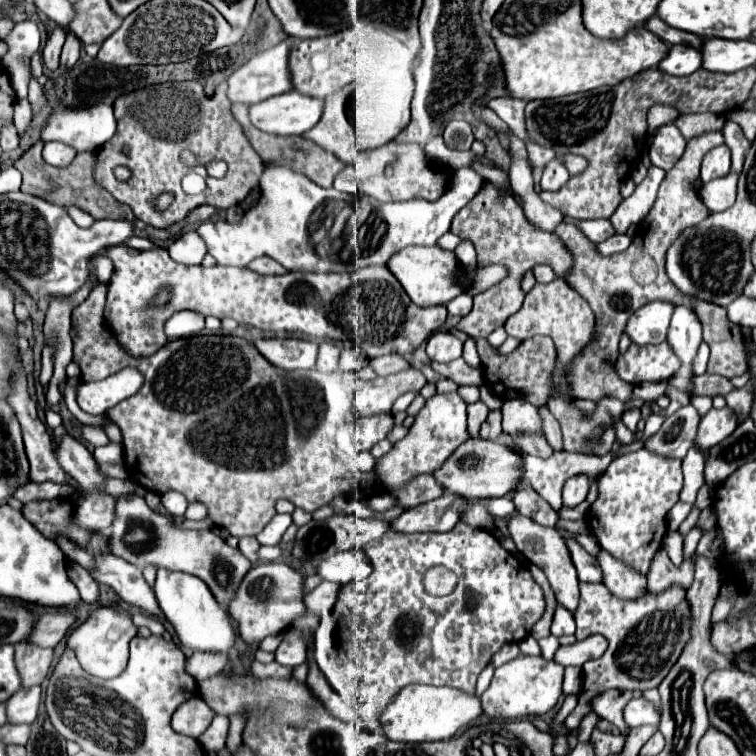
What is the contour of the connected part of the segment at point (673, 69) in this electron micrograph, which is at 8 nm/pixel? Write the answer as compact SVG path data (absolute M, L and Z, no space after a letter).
M676 44L670 48L670 58L666 58L666 62L662 62L662 66L658 68L674 76L688 76L702 70L702 62L704 54L700 48Z

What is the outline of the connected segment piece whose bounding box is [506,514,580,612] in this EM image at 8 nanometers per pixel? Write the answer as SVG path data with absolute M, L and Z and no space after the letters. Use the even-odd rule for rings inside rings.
M514 514L506 520L506 526L508 526L508 532L516 544L516 548L526 556L528 562L536 564L538 568L544 570L554 594L556 594L556 600L558 604L562 604L566 610L574 612L578 608L578 576L576 576L576 570L574 570L574 564L570 560L570 554L566 550L566 544L564 544L564 538L558 534L556 528L544 528L544 526L538 526L534 520L526 518L526 516L520 516L520 514Z

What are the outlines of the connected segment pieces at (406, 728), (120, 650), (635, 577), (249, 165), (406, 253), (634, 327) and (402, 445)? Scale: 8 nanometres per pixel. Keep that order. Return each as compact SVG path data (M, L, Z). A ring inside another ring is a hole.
M410 684L402 688L398 698L380 712L380 724L382 724L384 734L394 742L440 742L440 740L454 738L460 730L476 722L476 718L482 712L484 710L480 706L480 698L474 694L466 694L458 688L436 688L436 686L424 686L424 684Z
M98 608L90 614L86 622L82 622L70 636L66 646L72 648L78 654L78 660L82 668L96 676L96 678L116 678L122 674L128 662L128 644L136 636L136 626L132 624L132 616L128 610L116 610L116 608Z
M598 554L598 562L604 572L604 586L612 596L622 600L638 600L646 594L646 578L630 566L622 566L622 562L614 562L610 554Z
M164 82L156 86L146 86L142 90L134 90L116 98L114 102L114 116L118 120L118 130L106 146L98 152L98 166L96 166L96 180L122 204L128 204L136 218L156 228L168 228L188 216L190 210L202 204L210 204L216 208L230 208L238 206L256 186L258 178L264 170L262 158L250 146L248 138L244 136L242 126L234 120L230 112L230 100L226 96L228 84L220 84L214 96L206 96L202 84L198 82ZM116 166L128 166L132 170L130 182L118 182L114 176ZM164 194L174 194L174 202L164 210L156 210L156 200Z
M408 246L390 258L388 268L416 306L436 306L448 304L458 294L464 294L474 280L478 264L476 268L466 270L452 250L444 250L440 246Z
M650 302L628 318L624 334L638 346L660 344L666 340L666 326L670 324L672 312L674 306L670 302Z
M436 394L416 414L408 434L400 442L396 442L388 454L376 460L376 476L388 490L398 490L420 474L432 476L466 440L464 428L464 400L458 394Z

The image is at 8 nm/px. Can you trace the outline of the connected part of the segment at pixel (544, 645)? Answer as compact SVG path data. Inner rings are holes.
M548 636L548 638L542 638L540 642L540 648L542 648L542 656L546 658L546 660L550 660L552 656L554 656L554 652L556 652L556 648L560 646L558 644L558 638L554 638L554 636Z

